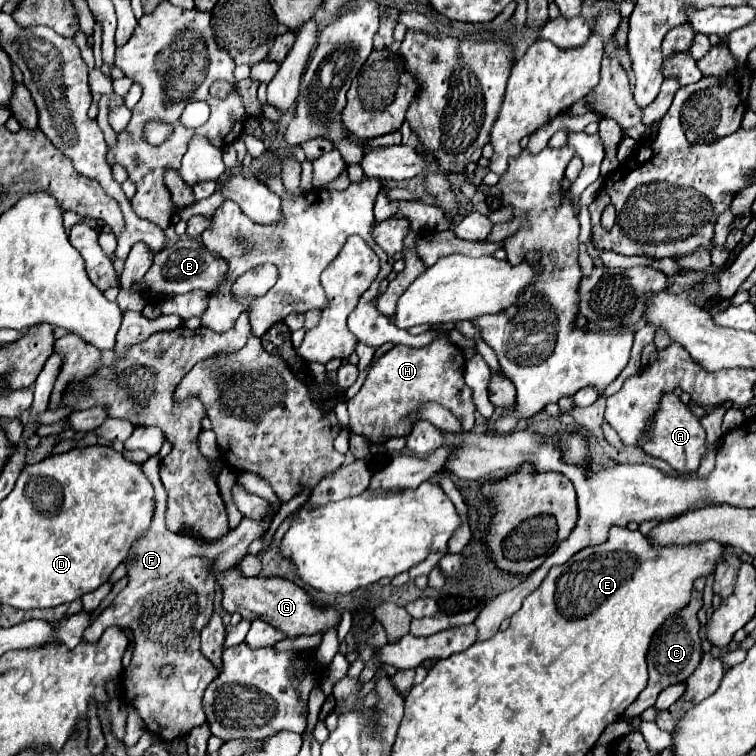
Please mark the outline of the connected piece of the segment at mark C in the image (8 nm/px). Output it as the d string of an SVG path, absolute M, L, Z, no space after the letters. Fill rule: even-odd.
M692 590L692 598L690 602L674 616L666 618L666 622L656 630L656 634L652 636L648 654L646 654L646 662L648 662L648 686L644 688L644 692L626 708L624 718L622 720L632 720L636 716L640 716L646 708L652 708L658 694L678 682L688 680L688 676L698 668L704 650L702 650L702 640L700 640L700 622L698 622L698 610L702 608L702 592Z

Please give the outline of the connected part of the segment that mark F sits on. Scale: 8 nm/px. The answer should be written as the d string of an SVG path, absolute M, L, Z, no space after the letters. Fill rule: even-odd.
M158 454L150 456L140 466L142 466L142 472L146 474L146 478L154 486L156 506L154 506L152 524L136 540L136 544L132 544L132 550L128 552L128 560L126 560L128 586L114 598L114 602L92 624L96 626L96 630L102 630L102 620L116 620L116 622L120 622L120 626L126 626L126 628L132 630L132 634L136 638L136 644L134 644L134 652L132 652L132 662L122 672L124 702L132 704L138 710L140 718L146 724L146 730L150 730L152 734L158 734L164 740L176 740L176 738L180 738L180 732L188 732L194 726L200 726L200 724L206 722L206 716L204 716L204 710L202 710L202 696L204 696L206 686L218 676L218 668L212 662L208 662L208 658L200 650L200 630L208 624L208 620L210 620L210 616L214 612L216 580L212 580L212 576L216 576L216 572L220 572L224 568L230 568L230 566L238 564L248 554L248 546L256 538L262 538L266 534L266 530L270 528L272 518L264 518L264 520L242 518L240 526L236 530L228 532L228 536L224 536L224 540L196 544L196 540L192 540L190 536L174 534L164 524L166 490L164 490L164 486L160 482L160 476L158 476L158 466L160 466ZM164 666L174 666L170 676L160 674L160 670ZM184 678L198 678L198 686L194 690L188 690L184 686Z

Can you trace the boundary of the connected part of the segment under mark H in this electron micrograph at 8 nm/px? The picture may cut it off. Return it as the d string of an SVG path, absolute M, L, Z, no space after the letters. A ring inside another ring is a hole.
M436 328L436 338L428 346L394 346L372 364L364 386L348 400L350 430L364 436L370 444L384 444L394 436L404 438L418 422L418 418L414 420L410 414L418 412L426 402L438 402L448 408L462 422L466 432L472 430L476 406L472 400L472 388L466 386L462 376L464 366L466 358L462 350L448 340L448 332L442 328Z

